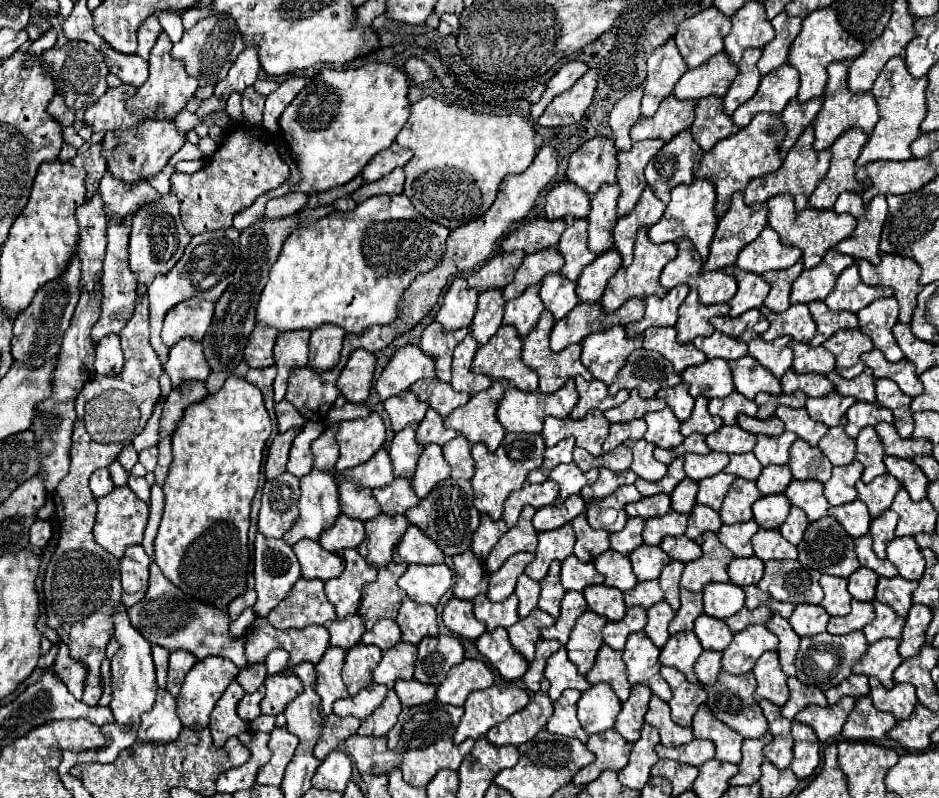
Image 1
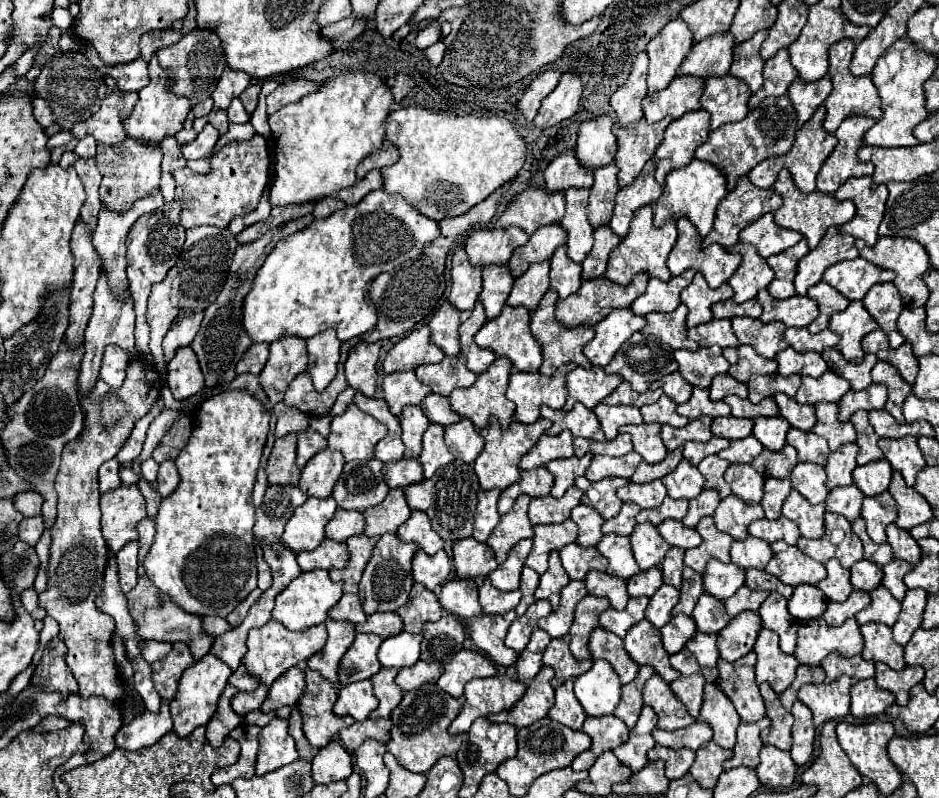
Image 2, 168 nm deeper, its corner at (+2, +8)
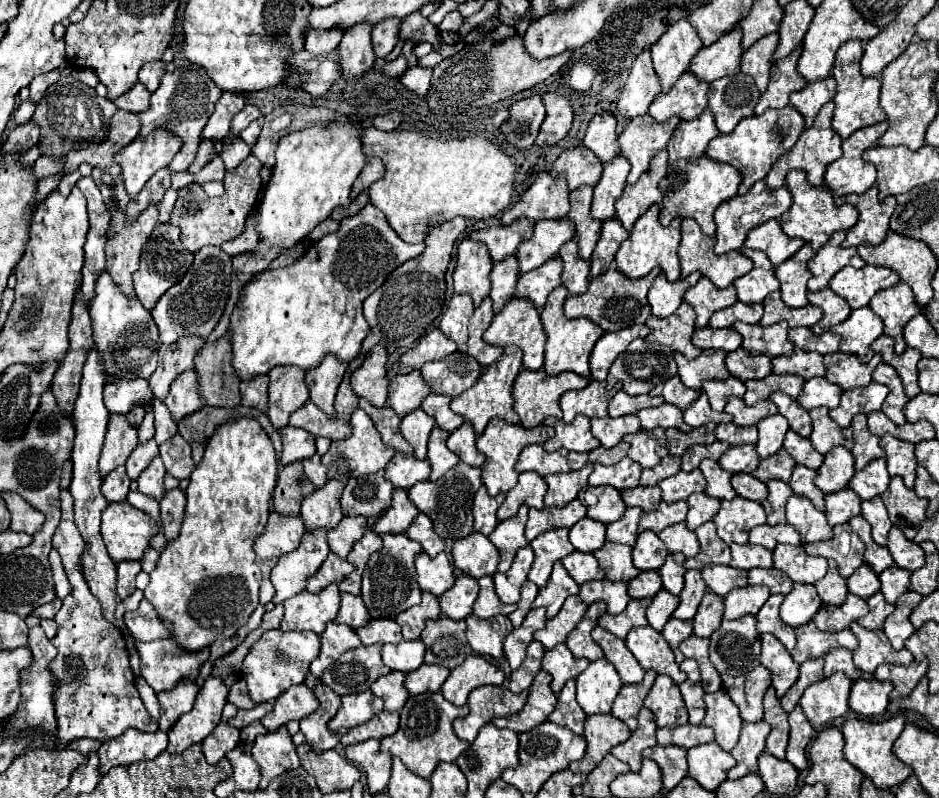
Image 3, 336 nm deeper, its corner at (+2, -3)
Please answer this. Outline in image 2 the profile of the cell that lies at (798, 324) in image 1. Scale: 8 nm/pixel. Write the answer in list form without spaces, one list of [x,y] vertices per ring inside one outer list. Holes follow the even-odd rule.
[[[762,289],[756,299],[764,307],[764,311],[760,315],[762,323],[766,323],[770,319],[774,319],[774,321],[778,319],[786,327],[806,327],[806,325],[810,325],[818,317],[818,305],[810,297],[794,295],[790,299],[774,301],[774,307],[772,307],[772,299],[766,297],[766,289]]]

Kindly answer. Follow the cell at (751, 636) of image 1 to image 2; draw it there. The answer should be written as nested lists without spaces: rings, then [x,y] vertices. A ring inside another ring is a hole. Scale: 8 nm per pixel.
[[[742,611],[718,633],[718,651],[726,661],[736,661],[748,655],[756,643],[756,635],[762,629],[756,611]]]

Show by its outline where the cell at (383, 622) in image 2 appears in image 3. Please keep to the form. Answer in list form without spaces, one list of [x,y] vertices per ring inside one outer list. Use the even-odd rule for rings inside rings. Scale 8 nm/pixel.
[[[390,618],[370,620],[362,628],[358,628],[356,634],[358,634],[358,638],[362,640],[364,646],[366,644],[370,646],[370,644],[376,644],[376,642],[382,642],[382,640],[396,640],[396,642],[390,642],[390,644],[398,644],[402,640],[402,630],[398,628],[398,622],[390,620]]]

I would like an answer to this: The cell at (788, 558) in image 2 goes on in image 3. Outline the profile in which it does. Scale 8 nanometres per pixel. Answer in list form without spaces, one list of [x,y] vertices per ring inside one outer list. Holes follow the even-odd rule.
[[[778,544],[774,548],[774,568],[786,572],[792,582],[800,584],[816,584],[828,572],[824,558],[808,556],[802,546],[786,544]]]

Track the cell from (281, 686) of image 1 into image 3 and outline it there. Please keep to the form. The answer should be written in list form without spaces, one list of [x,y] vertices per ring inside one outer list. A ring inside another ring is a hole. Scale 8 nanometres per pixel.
[[[298,684],[288,688],[282,696],[276,698],[274,710],[262,718],[262,724],[272,732],[278,726],[284,726],[288,720],[300,720],[312,714],[318,708],[318,700],[314,692],[306,684]]]

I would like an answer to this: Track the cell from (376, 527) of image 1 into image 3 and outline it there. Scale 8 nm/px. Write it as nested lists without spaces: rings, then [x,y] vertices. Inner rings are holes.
[[[398,488],[398,490],[394,490],[390,508],[372,524],[372,530],[380,536],[382,534],[400,534],[412,524],[416,514],[418,514],[418,508],[414,508],[414,504],[410,504],[406,490]]]

